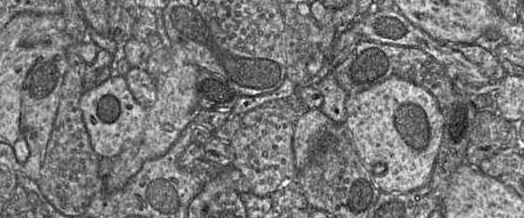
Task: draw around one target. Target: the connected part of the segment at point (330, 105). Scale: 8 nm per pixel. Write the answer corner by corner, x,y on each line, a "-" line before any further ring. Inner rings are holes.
334,71
323,77
317,88
323,95
323,104
319,109
334,123
343,124
347,118
345,101
348,93
337,82

